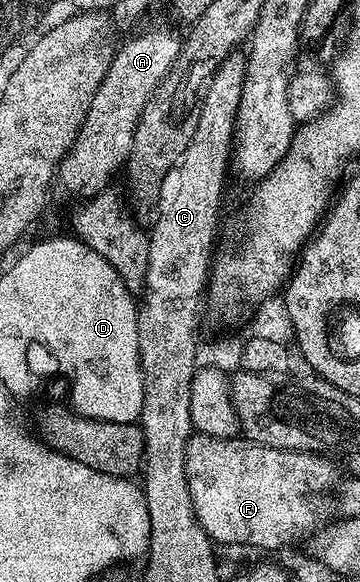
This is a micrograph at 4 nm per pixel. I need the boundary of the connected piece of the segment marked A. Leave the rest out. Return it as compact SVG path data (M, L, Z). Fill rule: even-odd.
M146 29L117 46L72 147L56 166L56 181L64 192L83 193L81 196L89 199L111 184L114 168L125 166L130 157L134 132L148 99L178 60L181 49L180 37L170 29Z

